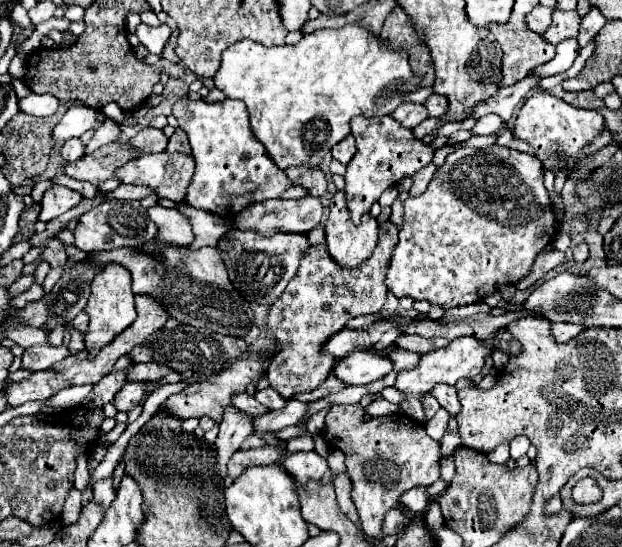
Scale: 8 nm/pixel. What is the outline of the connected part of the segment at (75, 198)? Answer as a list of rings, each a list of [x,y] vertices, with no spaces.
[[[51,186],[43,200],[41,200],[41,214],[39,220],[49,222],[57,216],[61,216],[63,212],[71,210],[73,206],[77,206],[81,202],[81,194],[75,190],[69,190],[65,186]]]

